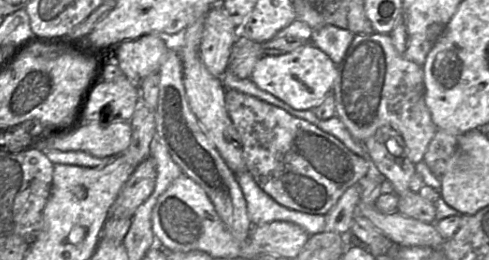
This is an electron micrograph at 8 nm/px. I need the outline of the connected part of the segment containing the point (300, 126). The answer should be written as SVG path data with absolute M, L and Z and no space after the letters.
M226 89L225 106L242 143L246 171L266 194L286 208L325 216L345 191L371 169L367 156L356 155L336 137L317 126L254 96Z

